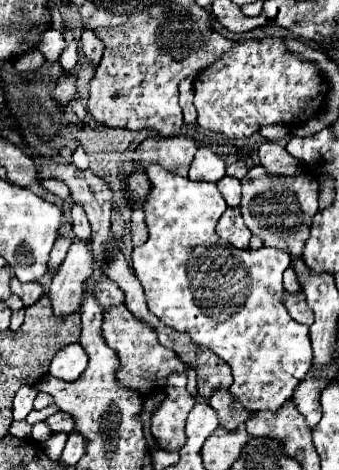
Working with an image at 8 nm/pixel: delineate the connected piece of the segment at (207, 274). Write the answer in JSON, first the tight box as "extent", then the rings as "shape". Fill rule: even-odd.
{"extent":[131,165,312,413],"shape":[[[151,165],[147,171],[151,179],[151,193],[143,207],[149,239],[133,249],[131,261],[135,275],[145,289],[147,307],[167,327],[189,333],[191,341],[217,353],[233,371],[233,385],[229,393],[249,413],[277,411],[290,399],[297,385],[309,371],[312,362],[312,347],[309,327],[299,325],[289,317],[283,303],[283,271],[291,267],[291,257],[279,249],[237,249],[225,243],[217,233],[215,225],[227,203],[215,183],[191,181],[169,173],[159,165]]]}

